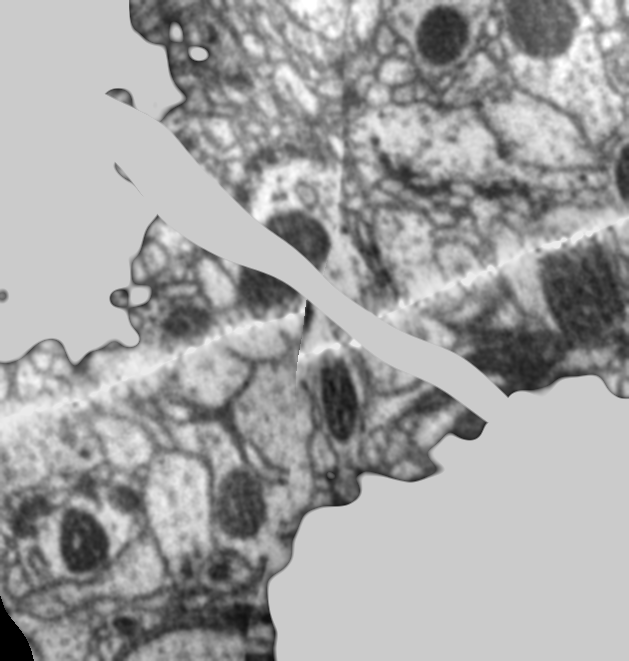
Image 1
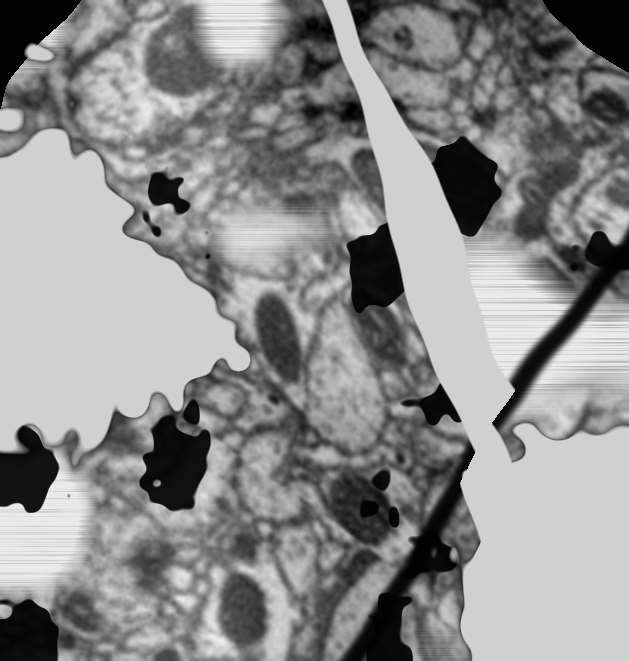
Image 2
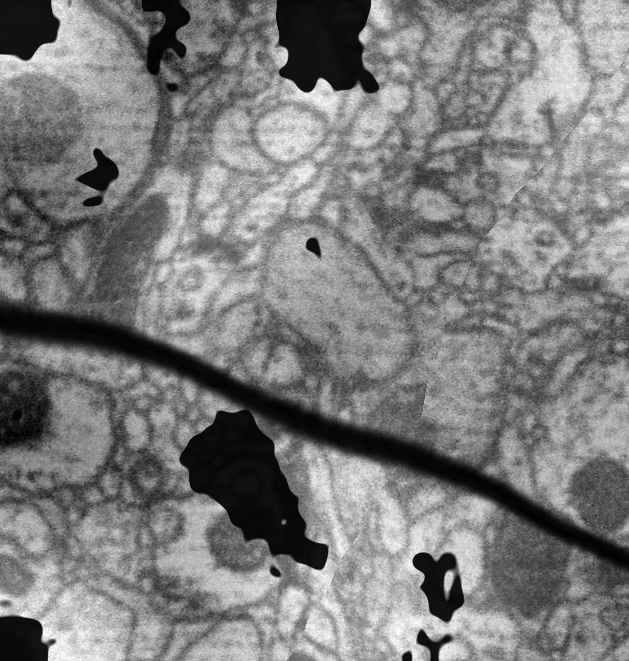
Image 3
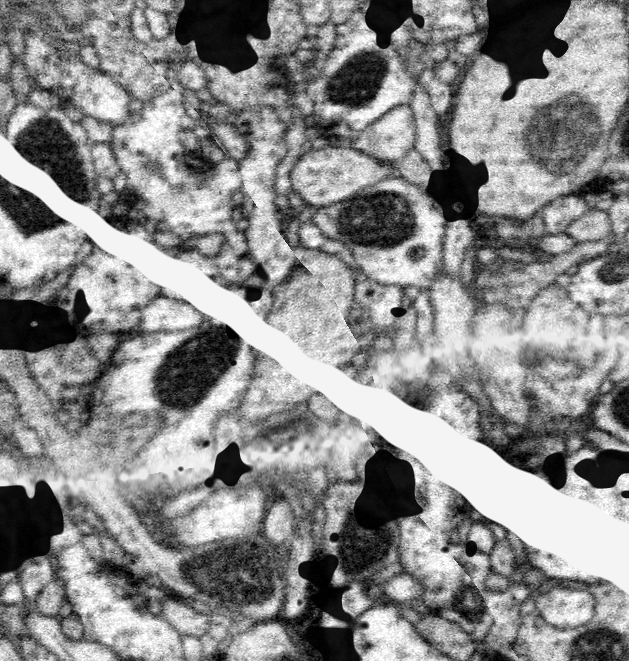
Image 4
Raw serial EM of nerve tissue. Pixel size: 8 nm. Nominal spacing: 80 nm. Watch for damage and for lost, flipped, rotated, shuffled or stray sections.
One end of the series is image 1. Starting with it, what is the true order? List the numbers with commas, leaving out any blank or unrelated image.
1, 4, 2, 3

